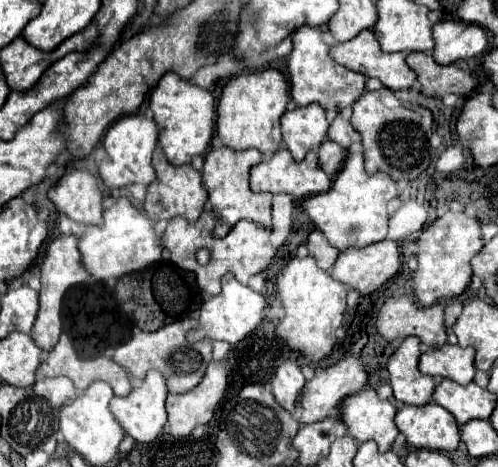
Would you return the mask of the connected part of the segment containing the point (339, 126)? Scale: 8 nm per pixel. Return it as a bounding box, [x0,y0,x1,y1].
[328,115,360,149]

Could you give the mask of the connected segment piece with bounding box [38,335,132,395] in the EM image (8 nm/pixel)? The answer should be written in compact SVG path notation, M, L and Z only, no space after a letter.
M68 335L60 337L58 345L52 351L46 353L42 365L38 367L38 377L58 377L58 375L64 375L64 377L72 379L76 389L86 389L92 381L106 381L106 383L110 383L112 389L114 389L114 395L126 395L132 389L126 369L116 365L112 359L108 359L108 357L98 357L98 359L90 359L90 361L76 359L76 349L72 347L72 339L68 339Z

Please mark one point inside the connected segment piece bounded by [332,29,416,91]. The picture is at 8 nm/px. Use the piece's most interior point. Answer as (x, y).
(362, 53)

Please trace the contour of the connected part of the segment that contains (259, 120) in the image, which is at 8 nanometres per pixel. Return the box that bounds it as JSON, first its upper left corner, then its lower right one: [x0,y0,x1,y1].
[216,67,288,155]

